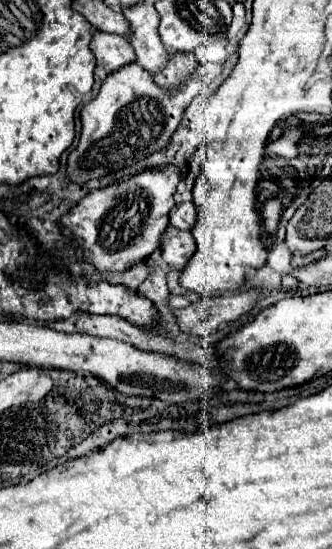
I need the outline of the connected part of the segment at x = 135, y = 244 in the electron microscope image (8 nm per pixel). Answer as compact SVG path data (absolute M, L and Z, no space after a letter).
M173 164L121 178L111 186L91 190L77 206L63 214L61 226L71 230L85 262L91 262L99 272L125 272L147 260L161 246L161 234L169 226L169 212L175 206L173 194L179 180L181 172Z

